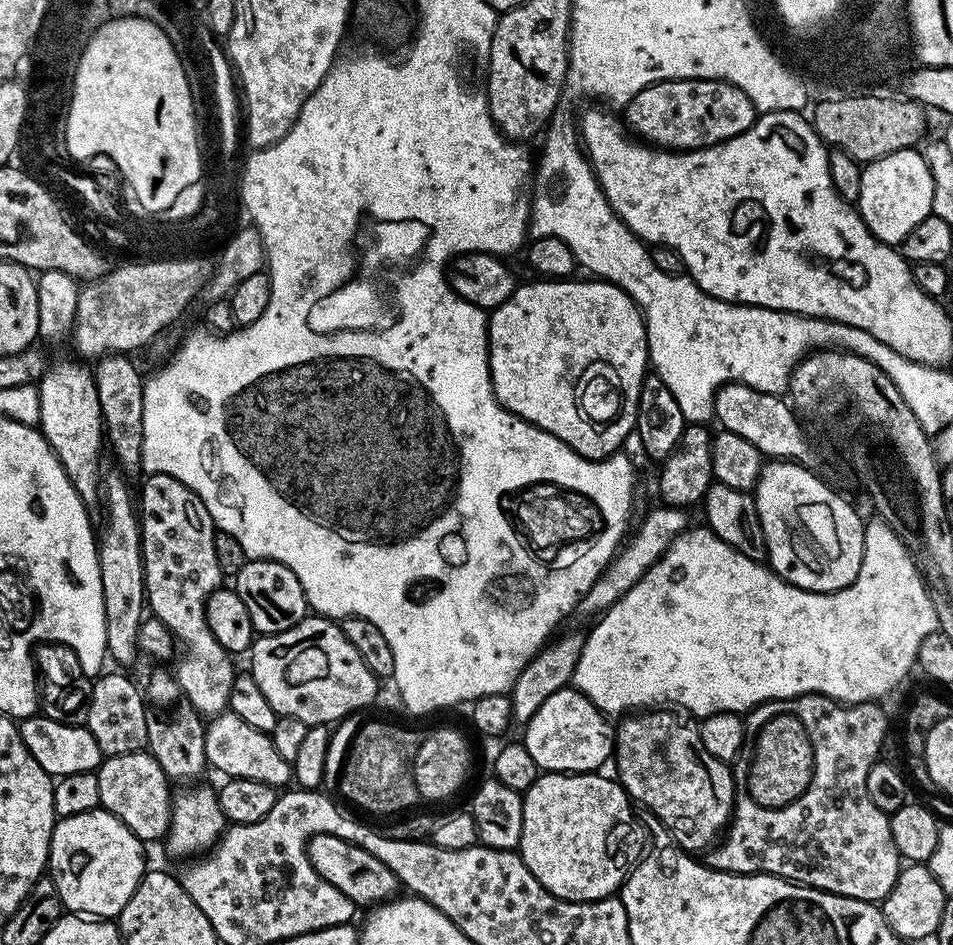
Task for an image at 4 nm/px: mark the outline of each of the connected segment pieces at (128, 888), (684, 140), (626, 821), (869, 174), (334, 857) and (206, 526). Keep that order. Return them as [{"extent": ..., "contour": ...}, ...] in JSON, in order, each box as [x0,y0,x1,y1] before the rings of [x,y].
[{"extent":[47,810,145,918],"contour":[[[97,810],[57,819],[48,851],[47,871],[65,909],[69,913],[89,918],[119,917],[120,911],[126,906],[126,902],[130,902],[134,890],[140,885],[140,880],[145,874],[144,848],[142,841],[109,812]]]},{"extent":[622,80,758,152],"contour":[[[663,80],[657,84],[646,86],[646,90],[638,90],[638,94],[634,94],[632,101],[623,109],[622,120],[629,133],[635,134],[643,143],[649,146],[655,146],[661,150],[691,152],[693,148],[709,148],[715,144],[721,144],[724,140],[734,138],[738,134],[742,134],[755,122],[757,115],[758,109],[752,105],[752,99],[742,89],[735,88],[733,84],[728,84],[724,80]]]},{"extent":[519,772,634,902],"contour":[[[544,772],[536,781],[534,786],[530,786],[530,790],[526,793],[523,793],[524,797],[524,813],[522,814],[522,838],[520,839],[519,854],[520,857],[526,862],[526,866],[534,874],[534,878],[538,878],[538,882],[542,882],[542,886],[547,892],[553,892],[560,900],[575,900],[577,902],[591,902],[594,900],[602,900],[608,897],[611,897],[613,893],[619,889],[620,885],[628,879],[628,874],[630,871],[629,865],[633,863],[632,860],[632,808],[634,809],[633,801],[628,799],[628,793],[625,792],[624,787],[621,786],[611,775],[600,776],[604,774],[597,774],[596,772]]]},{"extent":[858,148,934,245],"contour":[[[903,148],[863,165],[858,211],[868,229],[884,244],[900,245],[922,218],[933,215],[933,202],[934,178],[923,151]]]},{"extent":[308,834,398,906],"contour":[[[334,834],[311,836],[308,839],[308,857],[314,870],[318,870],[318,874],[326,878],[326,882],[330,882],[330,886],[338,886],[338,890],[342,890],[342,894],[346,894],[346,898],[350,898],[357,906],[375,906],[397,895],[398,881],[386,862],[362,850],[362,846],[354,846],[342,838],[334,838]]]},{"extent":[138,472,238,718],"contour":[[[161,472],[151,473],[147,479],[140,492],[138,488],[146,604],[151,615],[162,621],[181,645],[184,643],[184,660],[174,667],[184,699],[196,707],[201,717],[211,718],[228,708],[230,690],[238,675],[237,669],[232,669],[233,657],[210,634],[206,622],[208,596],[222,584],[214,550],[218,529],[210,510],[190,486]]]}]

